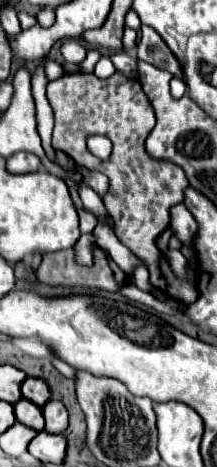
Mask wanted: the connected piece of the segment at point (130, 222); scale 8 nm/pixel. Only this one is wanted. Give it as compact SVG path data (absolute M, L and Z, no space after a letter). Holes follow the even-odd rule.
M116 71L108 79L98 79L92 73L64 75L48 83L48 101L52 105L56 121L52 147L64 149L76 165L108 175L110 189L102 201L106 211L112 213L120 243L130 247L134 255L146 261L154 287L166 291L170 297L186 305L194 303L198 299L198 293L192 283L178 279L172 269L168 271L170 265L156 247L156 237L170 223L170 207L182 203L188 179L178 165L168 163L168 159L158 161L144 149L146 137L156 125L156 117L150 101L146 99L146 93L142 91L140 81L134 77L126 77L120 71ZM92 133L106 135L112 141L114 153L110 161L102 161L88 151L86 137Z

